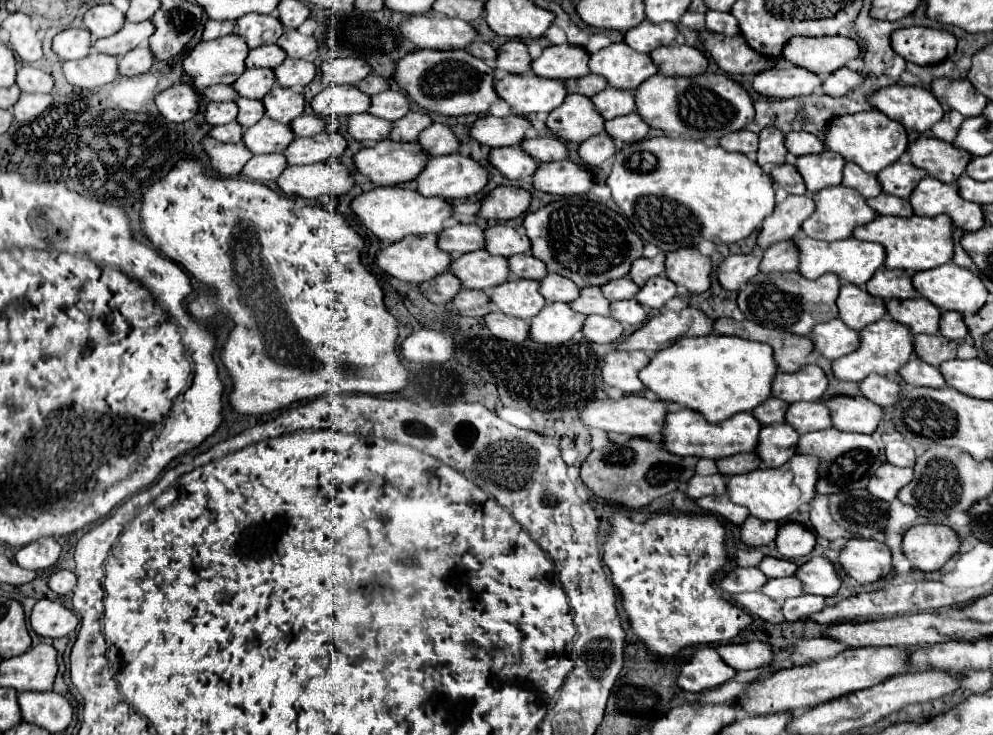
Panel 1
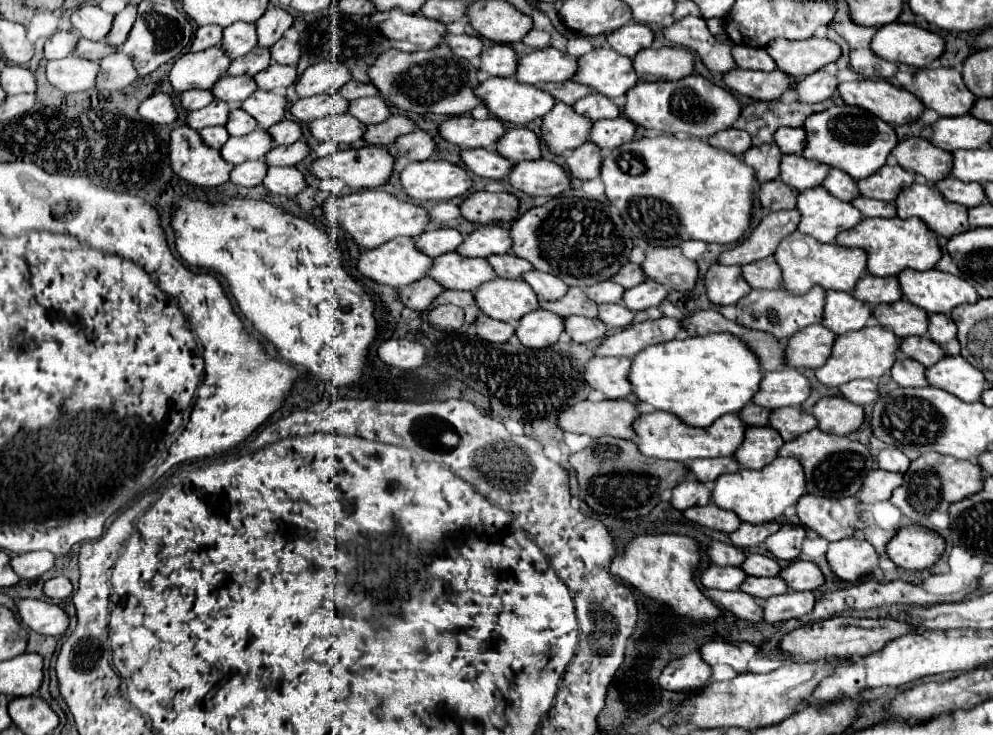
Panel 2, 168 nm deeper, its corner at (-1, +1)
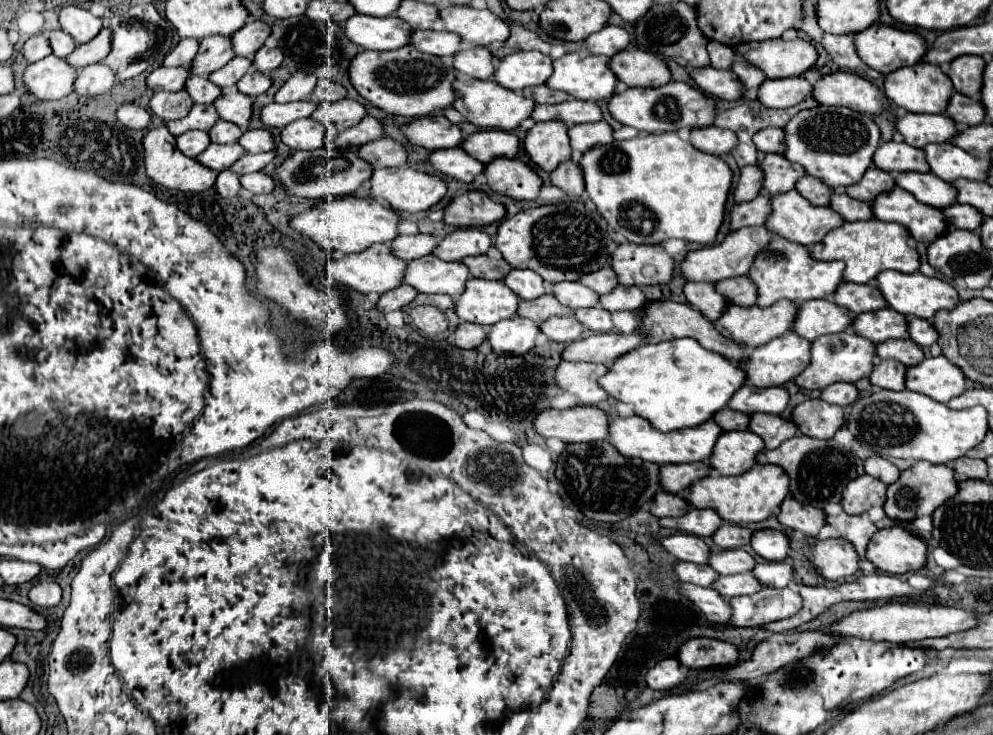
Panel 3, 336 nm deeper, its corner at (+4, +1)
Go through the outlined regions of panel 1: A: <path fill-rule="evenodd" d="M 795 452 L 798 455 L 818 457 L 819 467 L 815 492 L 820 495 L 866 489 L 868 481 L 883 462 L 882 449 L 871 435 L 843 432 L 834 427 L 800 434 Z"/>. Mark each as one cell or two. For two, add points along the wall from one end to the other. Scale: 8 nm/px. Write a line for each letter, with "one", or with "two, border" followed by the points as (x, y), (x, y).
A: one

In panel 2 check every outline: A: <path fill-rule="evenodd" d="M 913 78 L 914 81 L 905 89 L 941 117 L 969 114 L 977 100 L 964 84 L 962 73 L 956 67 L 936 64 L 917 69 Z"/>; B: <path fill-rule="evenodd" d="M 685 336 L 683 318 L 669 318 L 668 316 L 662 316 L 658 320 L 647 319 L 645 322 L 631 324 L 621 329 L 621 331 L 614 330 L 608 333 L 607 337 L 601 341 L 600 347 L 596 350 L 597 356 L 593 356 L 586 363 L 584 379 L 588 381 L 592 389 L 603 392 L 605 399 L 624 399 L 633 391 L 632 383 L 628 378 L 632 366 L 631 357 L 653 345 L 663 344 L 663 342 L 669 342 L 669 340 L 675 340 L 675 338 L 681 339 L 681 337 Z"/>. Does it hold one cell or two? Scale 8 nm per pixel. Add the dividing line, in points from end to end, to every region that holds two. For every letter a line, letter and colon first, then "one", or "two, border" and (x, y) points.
A: one
B: two, border (597, 355), (627, 356), (630, 358)

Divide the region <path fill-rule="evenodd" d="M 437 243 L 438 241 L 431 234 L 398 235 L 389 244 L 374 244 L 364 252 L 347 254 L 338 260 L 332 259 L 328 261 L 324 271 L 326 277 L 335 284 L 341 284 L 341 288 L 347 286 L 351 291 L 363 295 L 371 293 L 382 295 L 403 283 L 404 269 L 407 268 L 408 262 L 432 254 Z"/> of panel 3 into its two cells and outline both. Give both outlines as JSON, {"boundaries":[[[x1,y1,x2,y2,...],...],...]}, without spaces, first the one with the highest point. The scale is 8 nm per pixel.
{"boundaries":[[[431,234,398,235,389,245,393,256,405,262,432,254,438,241]],[[378,243,370,246,364,252,351,253,341,259,328,261,324,271,326,271,326,277,335,284,341,284,341,288,347,286,351,288,351,291,363,295,371,293,382,295,403,283,404,269,407,268,407,264,392,255,388,243]]]}

